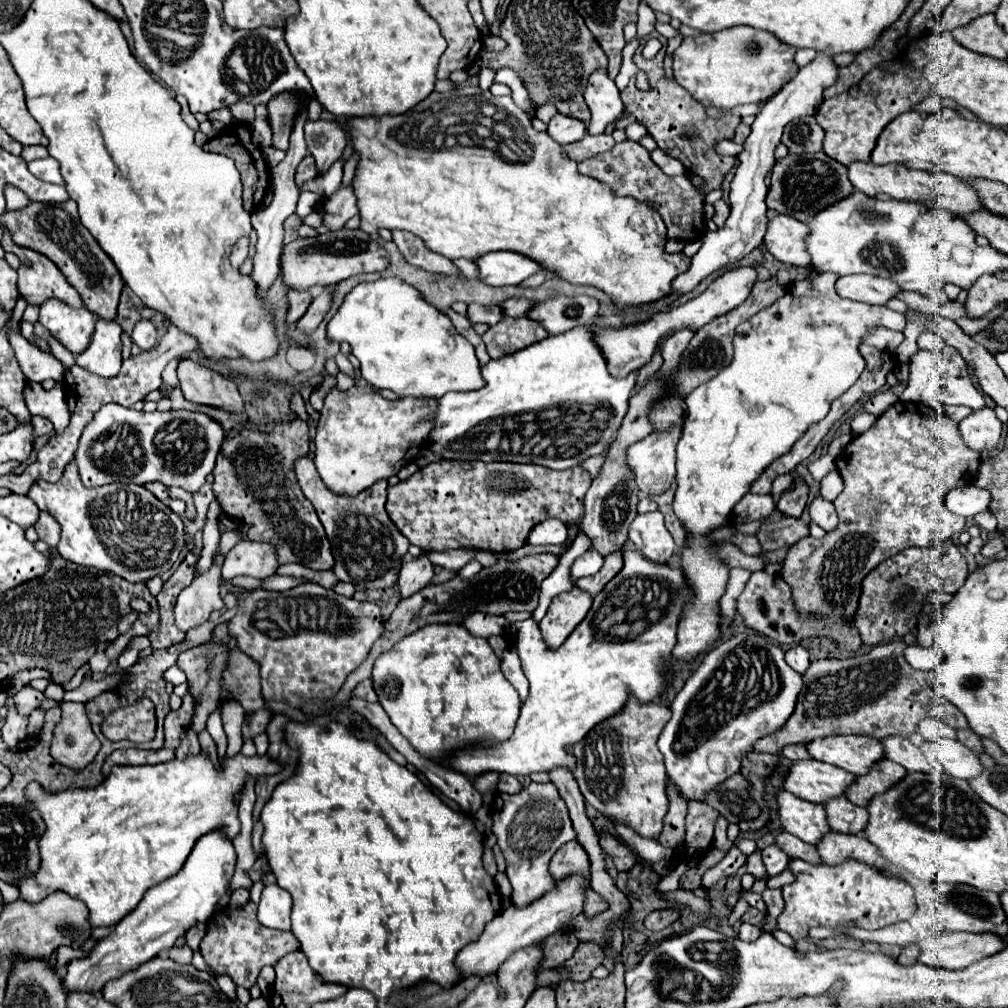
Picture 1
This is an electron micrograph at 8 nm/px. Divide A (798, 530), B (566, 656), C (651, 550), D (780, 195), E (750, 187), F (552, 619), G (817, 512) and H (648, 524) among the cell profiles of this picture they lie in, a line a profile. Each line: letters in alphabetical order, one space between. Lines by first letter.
A
B
C H
D
E
F
G

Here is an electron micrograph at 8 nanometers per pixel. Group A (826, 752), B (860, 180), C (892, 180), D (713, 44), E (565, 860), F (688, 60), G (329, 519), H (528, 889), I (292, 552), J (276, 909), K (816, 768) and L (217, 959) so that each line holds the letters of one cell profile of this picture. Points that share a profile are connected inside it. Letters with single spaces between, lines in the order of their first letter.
A
B C
D F
E
G
H
I
J
K
L

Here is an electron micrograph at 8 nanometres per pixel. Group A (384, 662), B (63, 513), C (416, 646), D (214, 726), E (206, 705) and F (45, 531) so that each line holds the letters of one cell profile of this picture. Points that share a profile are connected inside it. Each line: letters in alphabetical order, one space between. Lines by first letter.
A C
B
D
E
F

